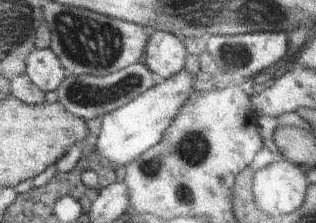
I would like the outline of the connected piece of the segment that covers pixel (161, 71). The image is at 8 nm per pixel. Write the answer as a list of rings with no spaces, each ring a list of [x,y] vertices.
[[[158,30],[148,40],[144,60],[153,74],[168,79],[183,71],[187,55],[186,48],[174,34]]]

